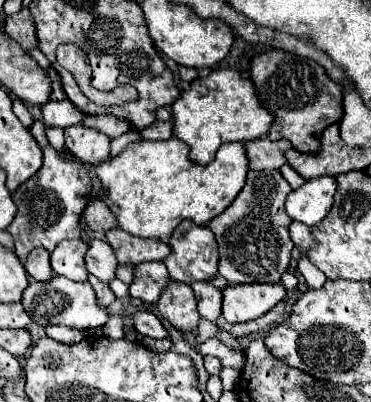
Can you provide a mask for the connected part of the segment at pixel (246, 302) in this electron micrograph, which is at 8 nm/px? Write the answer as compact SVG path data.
M229 284L223 288L223 318L227 322L247 322L269 312L285 298L281 284Z

